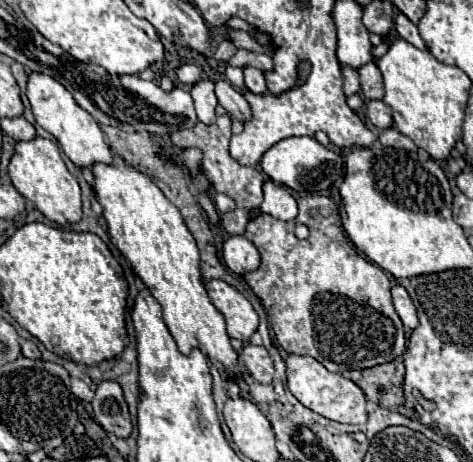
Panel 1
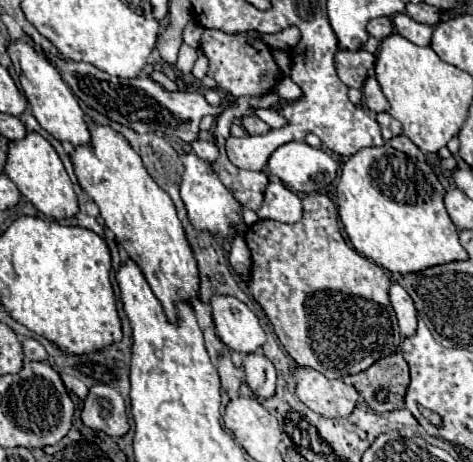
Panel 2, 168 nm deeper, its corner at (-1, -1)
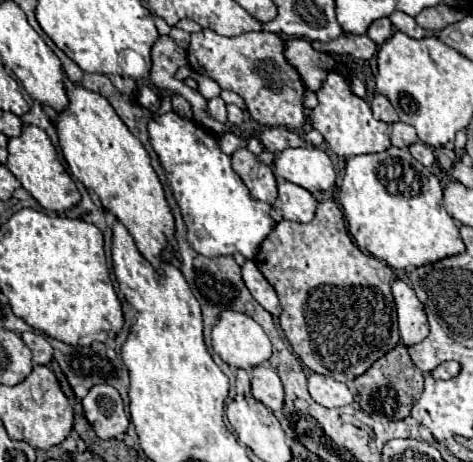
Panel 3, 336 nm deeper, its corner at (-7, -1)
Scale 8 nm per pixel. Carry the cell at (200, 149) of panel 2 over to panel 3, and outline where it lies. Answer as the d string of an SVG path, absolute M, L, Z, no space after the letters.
M225 132L225 134L221 134L221 136L217 138L217 144L219 144L219 148L221 148L225 154L233 154L239 146L247 146L247 138L241 138L241 136L233 134L233 132Z

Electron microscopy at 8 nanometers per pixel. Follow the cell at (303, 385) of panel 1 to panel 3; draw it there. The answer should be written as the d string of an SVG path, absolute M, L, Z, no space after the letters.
M323 374L309 376L309 394L317 404L327 408L349 406L353 402L353 392L347 388L347 384Z

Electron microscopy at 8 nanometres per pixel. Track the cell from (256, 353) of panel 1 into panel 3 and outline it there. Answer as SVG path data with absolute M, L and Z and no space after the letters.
M259 364L251 370L251 374L253 374L253 380L251 380L253 396L259 402L263 402L267 408L281 410L283 408L283 384L275 368L271 368L269 364Z

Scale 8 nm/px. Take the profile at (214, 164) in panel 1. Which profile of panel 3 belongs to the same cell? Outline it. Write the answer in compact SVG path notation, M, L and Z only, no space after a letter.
M239 148L231 154L233 170L239 174L243 184L249 188L253 200L261 200L273 204L277 200L277 182L273 170L255 160L247 148Z

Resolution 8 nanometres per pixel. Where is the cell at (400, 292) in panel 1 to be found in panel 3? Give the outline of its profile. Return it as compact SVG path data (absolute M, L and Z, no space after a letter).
M395 280L393 298L397 306L399 332L401 332L403 344L411 346L425 340L429 334L429 324L427 324L423 304L417 300L413 288L407 286L403 280Z

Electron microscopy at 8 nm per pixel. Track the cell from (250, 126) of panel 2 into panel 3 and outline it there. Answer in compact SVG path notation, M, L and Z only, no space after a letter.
M269 126L269 128L263 128L263 132L261 132L261 142L263 142L263 146L267 148L267 150L271 150L271 152L275 152L275 154L279 154L279 152L283 152L285 148L289 148L289 146L305 146L305 142L303 142L303 138L297 134L297 132L293 132L293 130L287 130L285 126L281 128L281 126Z

